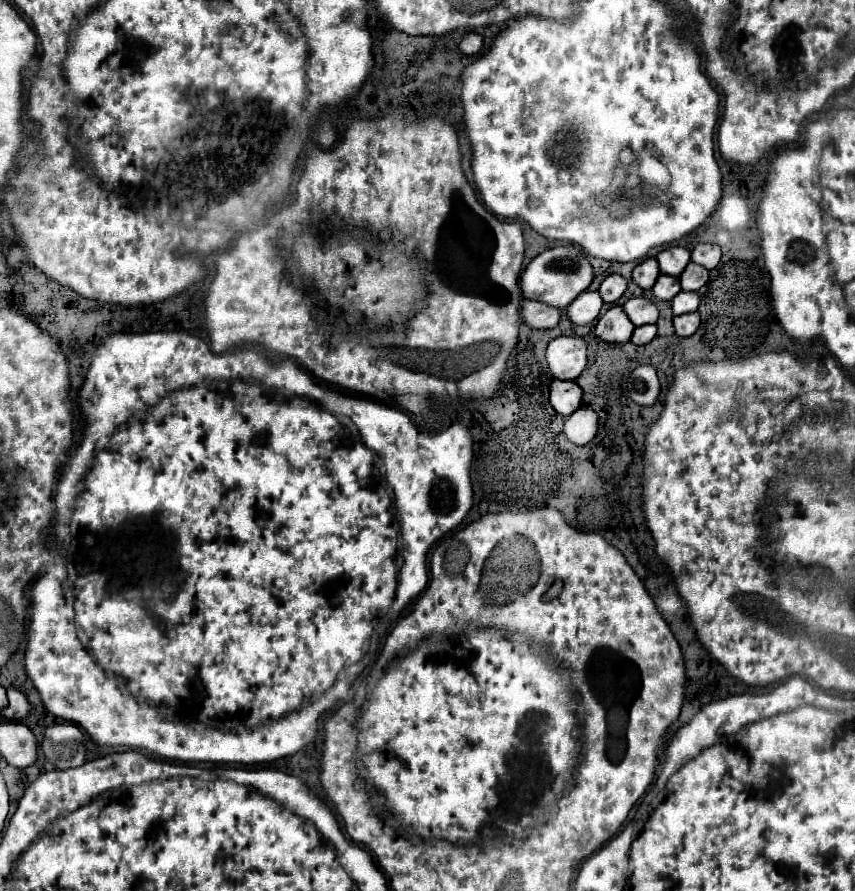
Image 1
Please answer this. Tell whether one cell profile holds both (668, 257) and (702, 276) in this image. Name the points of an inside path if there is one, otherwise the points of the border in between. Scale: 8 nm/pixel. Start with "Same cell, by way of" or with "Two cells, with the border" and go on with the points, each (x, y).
Two cells, with the border (679, 278), (680, 275), (684, 272), (684, 269), (688, 266), (688, 263), (691, 262)

